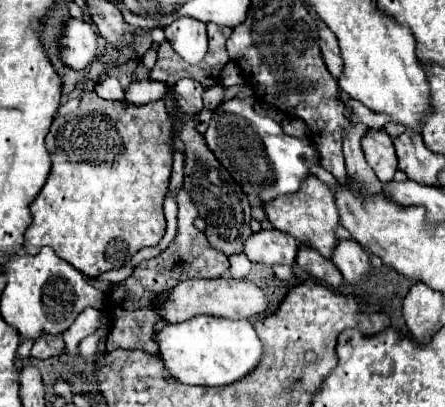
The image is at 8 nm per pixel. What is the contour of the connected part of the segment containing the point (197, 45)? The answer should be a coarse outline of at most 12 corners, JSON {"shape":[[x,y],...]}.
{"shape":[[179,18],[165,28],[173,50],[189,64],[207,54],[205,24]]}

